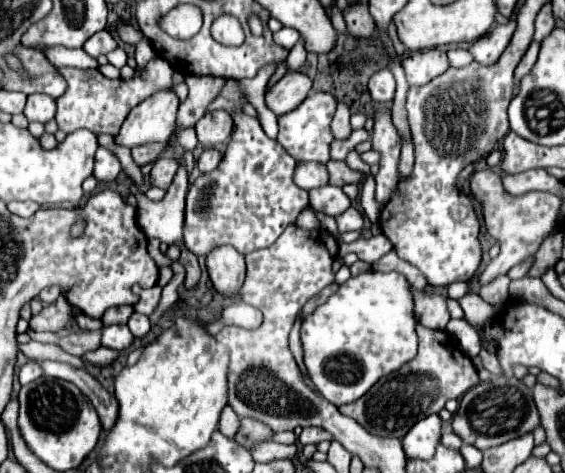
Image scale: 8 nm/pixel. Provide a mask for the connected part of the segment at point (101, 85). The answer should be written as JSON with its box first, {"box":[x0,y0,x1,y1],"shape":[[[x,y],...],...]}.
{"box":[56,57,162,135],"shape":[[[154,57],[148,65],[144,75],[136,71],[134,79],[124,81],[124,79],[106,79],[98,69],[74,69],[74,67],[64,67],[60,73],[64,75],[68,89],[63,96],[56,100],[56,121],[58,129],[64,133],[72,133],[76,129],[90,129],[92,133],[110,133],[116,135],[122,121],[126,115],[132,111],[142,101],[142,85],[152,85],[154,77],[154,61],[162,61],[162,57]]]}

